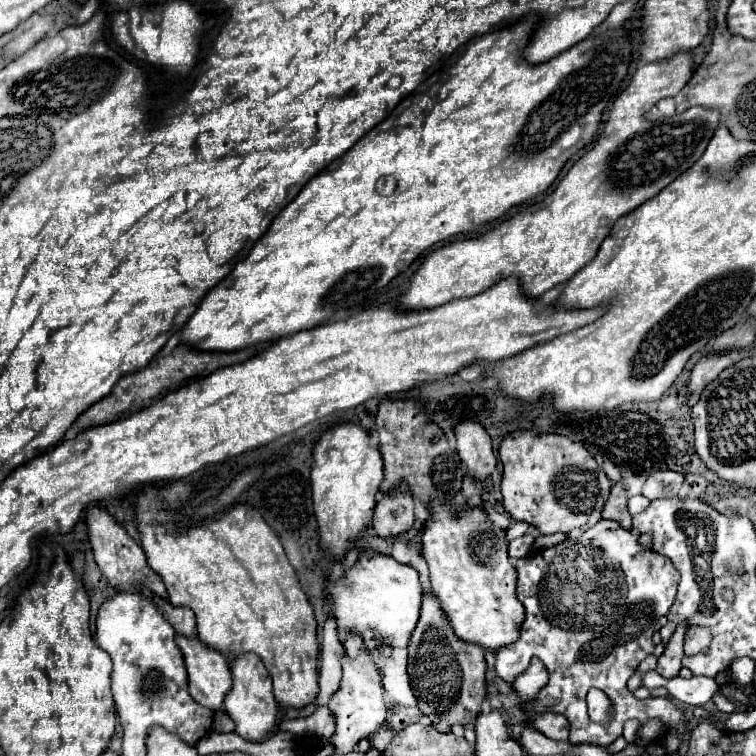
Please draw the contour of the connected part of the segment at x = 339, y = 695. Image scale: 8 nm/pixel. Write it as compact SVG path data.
M376 646L370 650L368 648L360 650L360 654L356 658L340 654L342 670L344 670L342 686L328 702L328 708L330 708L332 716L336 718L336 732L328 738L328 742L334 746L334 752L338 752L338 754L356 750L360 738L376 732L386 722L388 708L384 706L384 690L380 684L380 670L376 666L376 658L382 656L382 652L384 652L384 648Z

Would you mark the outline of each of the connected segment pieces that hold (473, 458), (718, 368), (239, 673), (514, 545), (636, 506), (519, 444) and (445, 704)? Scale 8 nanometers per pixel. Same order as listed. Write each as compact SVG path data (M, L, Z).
M462 420L454 426L454 434L456 450L460 460L466 464L466 472L476 480L488 478L496 468L496 456L484 426L474 420Z
M708 354L700 358L692 370L692 378L688 384L690 394L700 394L728 366L732 366L730 354Z
M254 652L232 656L232 688L224 698L224 710L232 716L236 724L236 734L246 740L258 742L276 730L278 704L272 694L272 678L260 656L256 656Z
M526 534L526 536L522 536L522 538L512 540L512 542L510 542L510 556L512 556L514 560L526 558L532 544L534 544L534 536L532 536L532 534Z
M632 496L632 498L628 500L628 510L630 510L632 514L638 514L638 512L646 510L648 504L650 504L648 498L644 498L644 496Z
M512 432L500 444L500 460L504 462L502 496L504 508L514 520L522 520L542 534L564 532L580 528L588 522L594 510L600 510L610 494L612 482L602 472L590 452L558 434L540 432Z
M424 592L420 618L408 644L408 676L420 710L432 718L432 724L436 728L442 730L450 730L450 726L454 724L474 722L486 696L484 674L484 648L460 640L454 634L436 596Z

